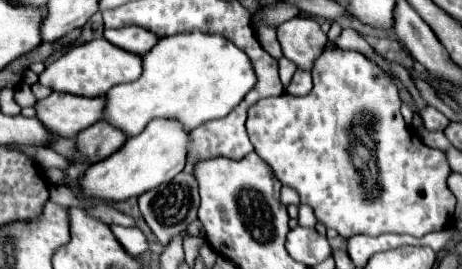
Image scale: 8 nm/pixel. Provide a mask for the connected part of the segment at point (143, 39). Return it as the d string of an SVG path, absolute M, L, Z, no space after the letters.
M119 27L119 29L105 29L103 31L103 37L129 51L129 53L135 53L135 55L143 55L145 51L149 51L149 47L153 47L157 43L157 35L153 35L151 31L143 29L143 27Z

